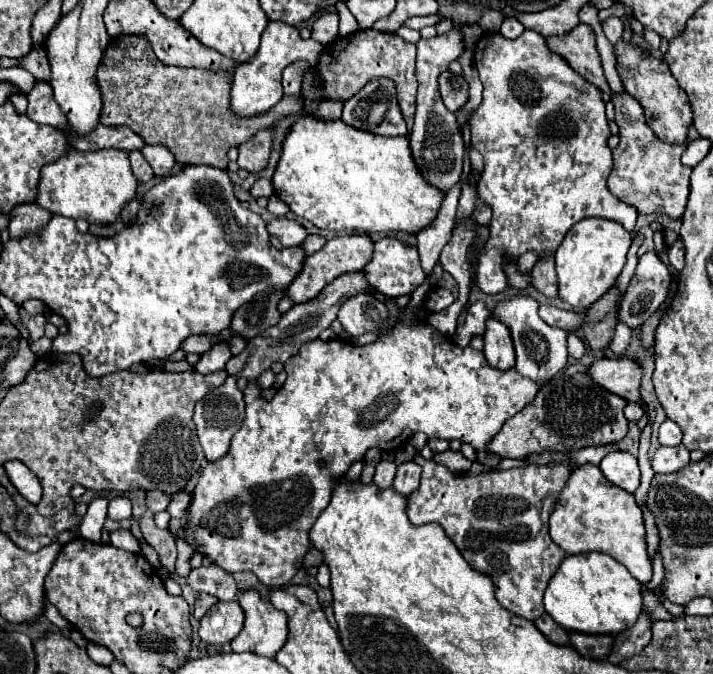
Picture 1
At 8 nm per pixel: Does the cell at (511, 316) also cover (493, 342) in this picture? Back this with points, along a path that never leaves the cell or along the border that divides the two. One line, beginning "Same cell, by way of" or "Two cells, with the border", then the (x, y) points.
Two cells, with the border (492, 314), (506, 324), (511, 332), (515, 348), (515, 367)

